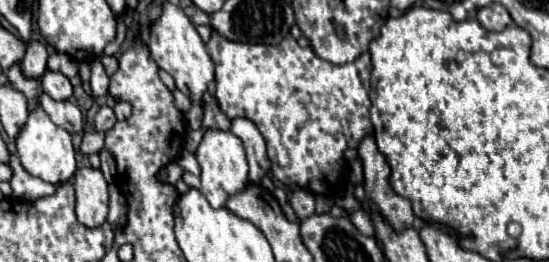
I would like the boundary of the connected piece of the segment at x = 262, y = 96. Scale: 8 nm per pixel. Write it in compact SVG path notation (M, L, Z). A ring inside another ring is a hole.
M212 29L212 37L206 43L208 53L214 61L214 99L220 111L228 117L250 119L268 145L268 157L272 161L272 173L280 183L296 183L312 193L334 193L340 187L344 151L357 148L360 139L372 131L370 123L370 76L371 57L369 52L344 65L334 65L320 59L312 47L300 47L298 41L288 34L278 45L250 45L222 37Z

